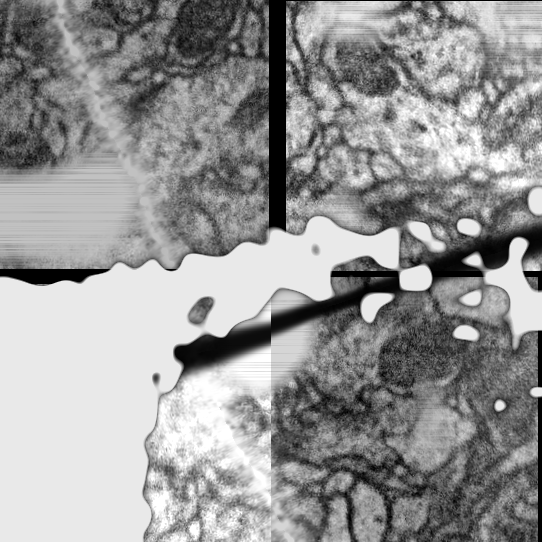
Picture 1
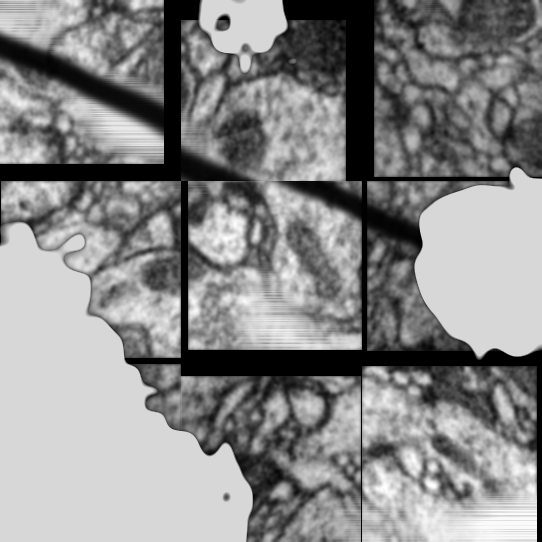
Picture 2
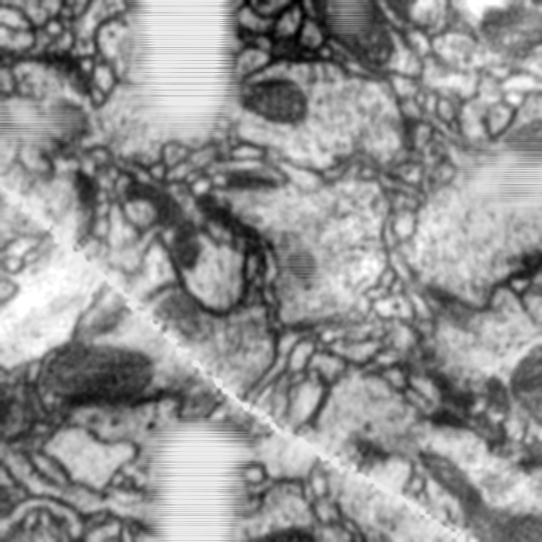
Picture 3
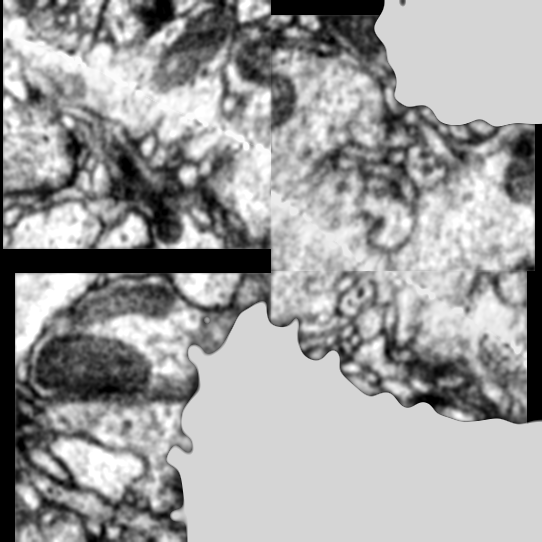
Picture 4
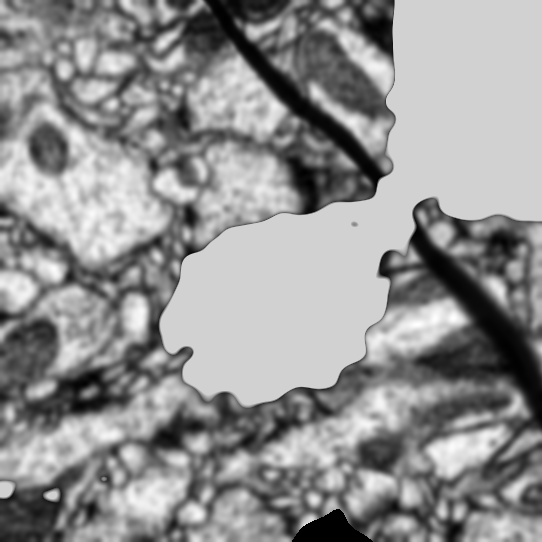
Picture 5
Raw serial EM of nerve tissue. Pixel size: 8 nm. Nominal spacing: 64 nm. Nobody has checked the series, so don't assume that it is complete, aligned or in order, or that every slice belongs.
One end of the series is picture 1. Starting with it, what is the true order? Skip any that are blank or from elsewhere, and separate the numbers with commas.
1, 2, 3, 4, 5

